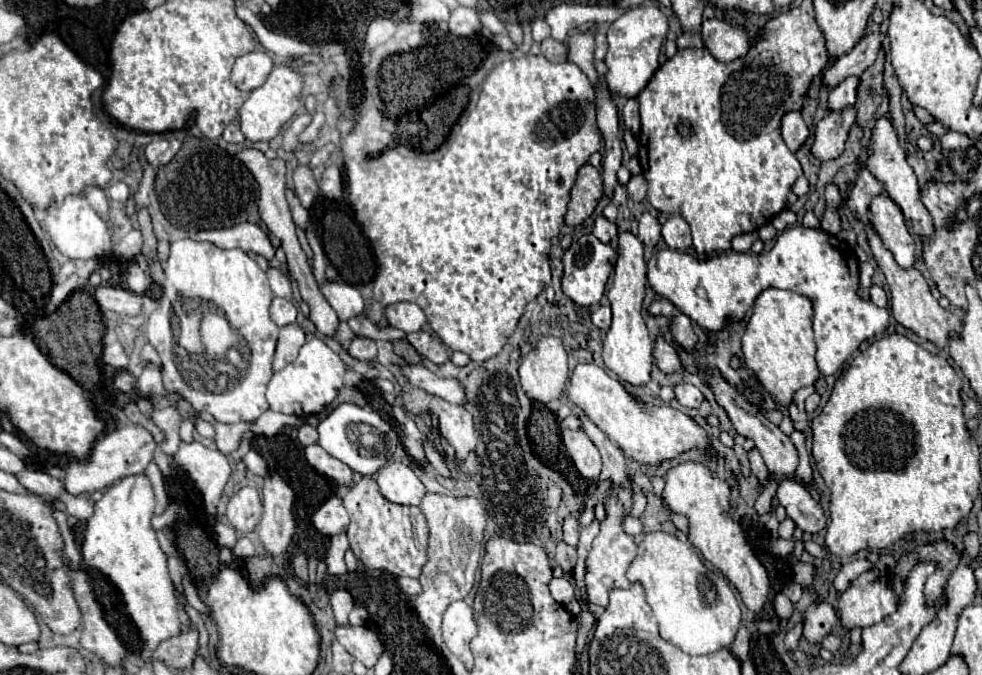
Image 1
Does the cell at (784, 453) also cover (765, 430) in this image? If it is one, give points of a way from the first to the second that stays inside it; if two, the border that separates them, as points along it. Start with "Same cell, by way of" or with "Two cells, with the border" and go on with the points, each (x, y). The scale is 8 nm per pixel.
Same cell, by way of (775, 442)

